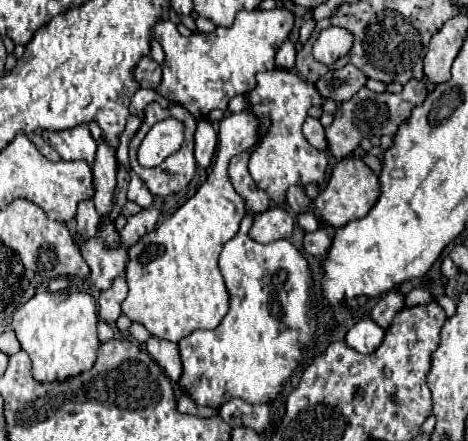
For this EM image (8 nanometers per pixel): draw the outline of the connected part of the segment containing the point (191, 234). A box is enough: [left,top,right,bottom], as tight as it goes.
[122,110,258,342]

